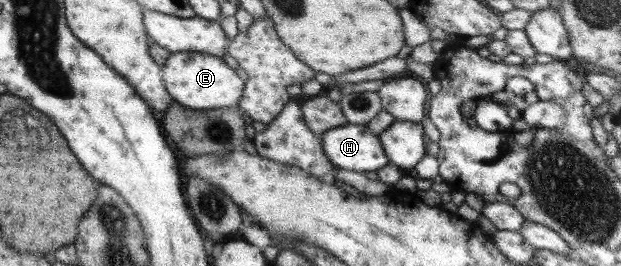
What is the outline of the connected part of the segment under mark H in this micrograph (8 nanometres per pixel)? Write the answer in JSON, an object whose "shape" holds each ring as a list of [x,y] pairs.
{"shape":[[[347,123],[345,126],[338,126],[326,130],[319,136],[321,146],[325,156],[331,161],[333,166],[341,170],[351,170],[351,172],[375,172],[388,164],[378,135],[371,134],[366,125],[352,125]]]}

